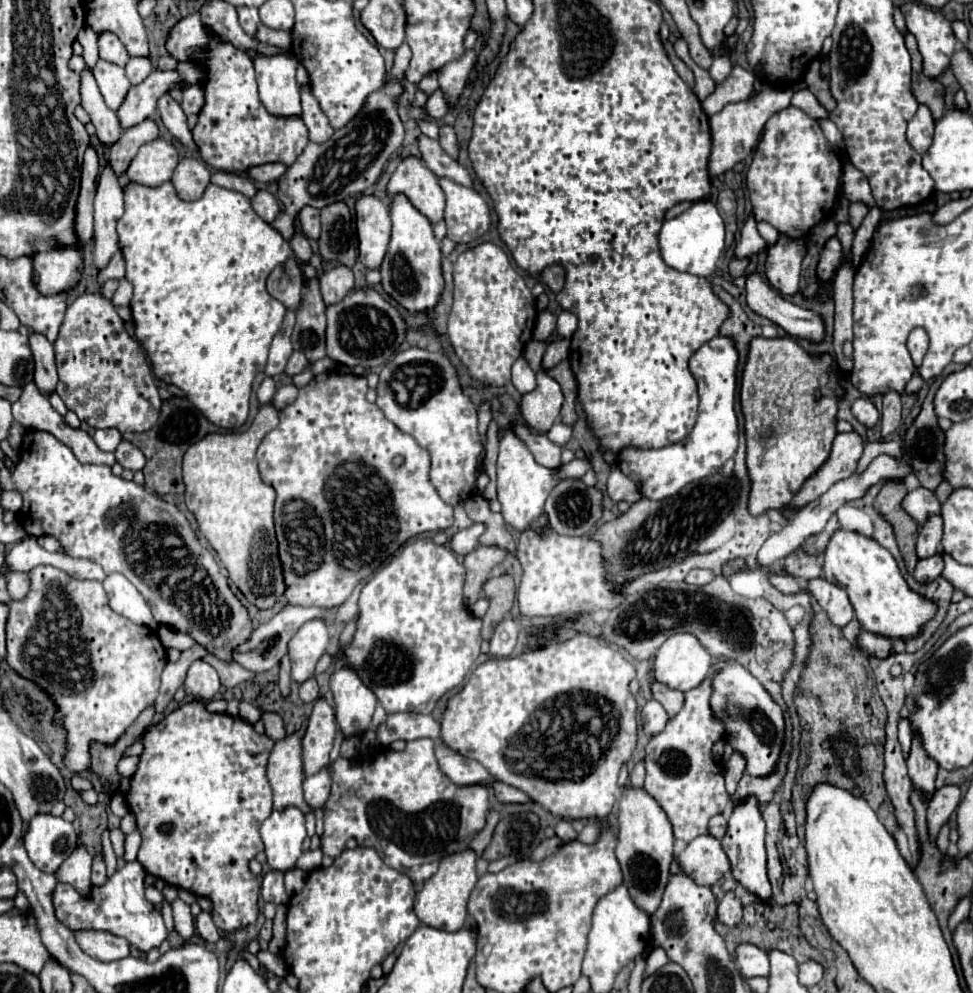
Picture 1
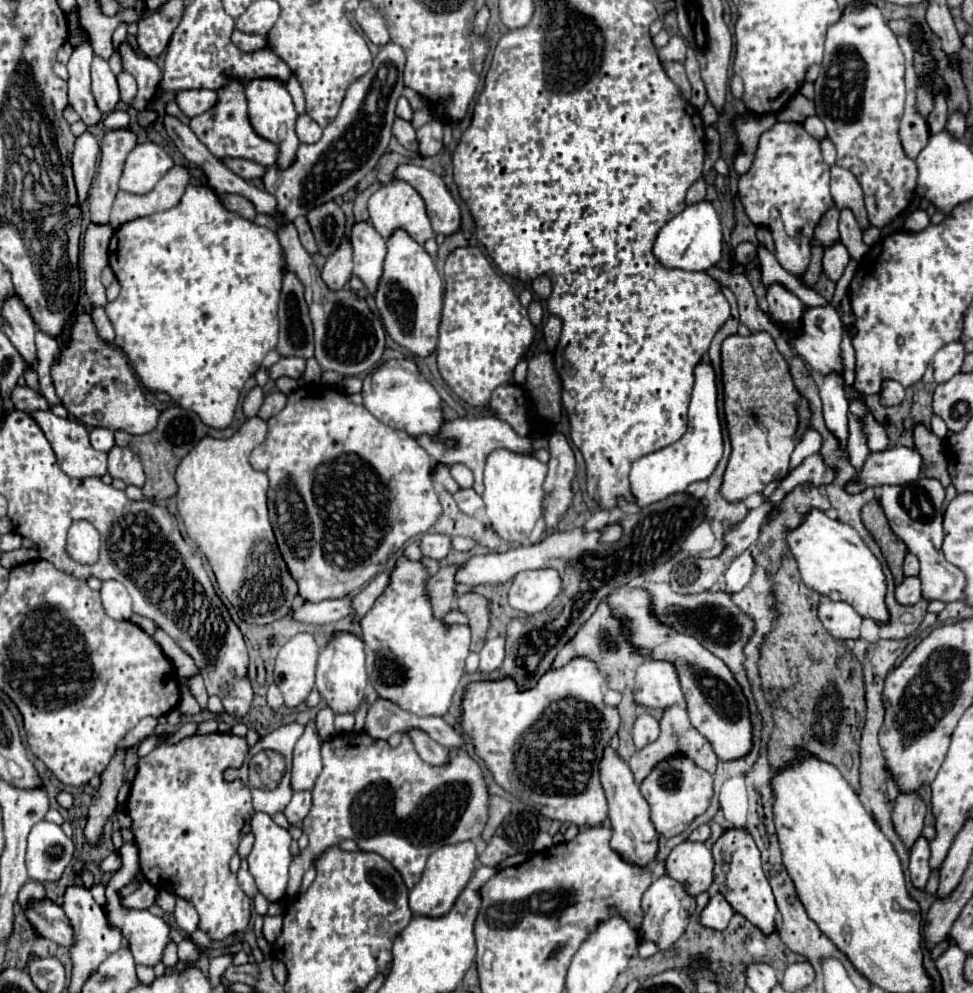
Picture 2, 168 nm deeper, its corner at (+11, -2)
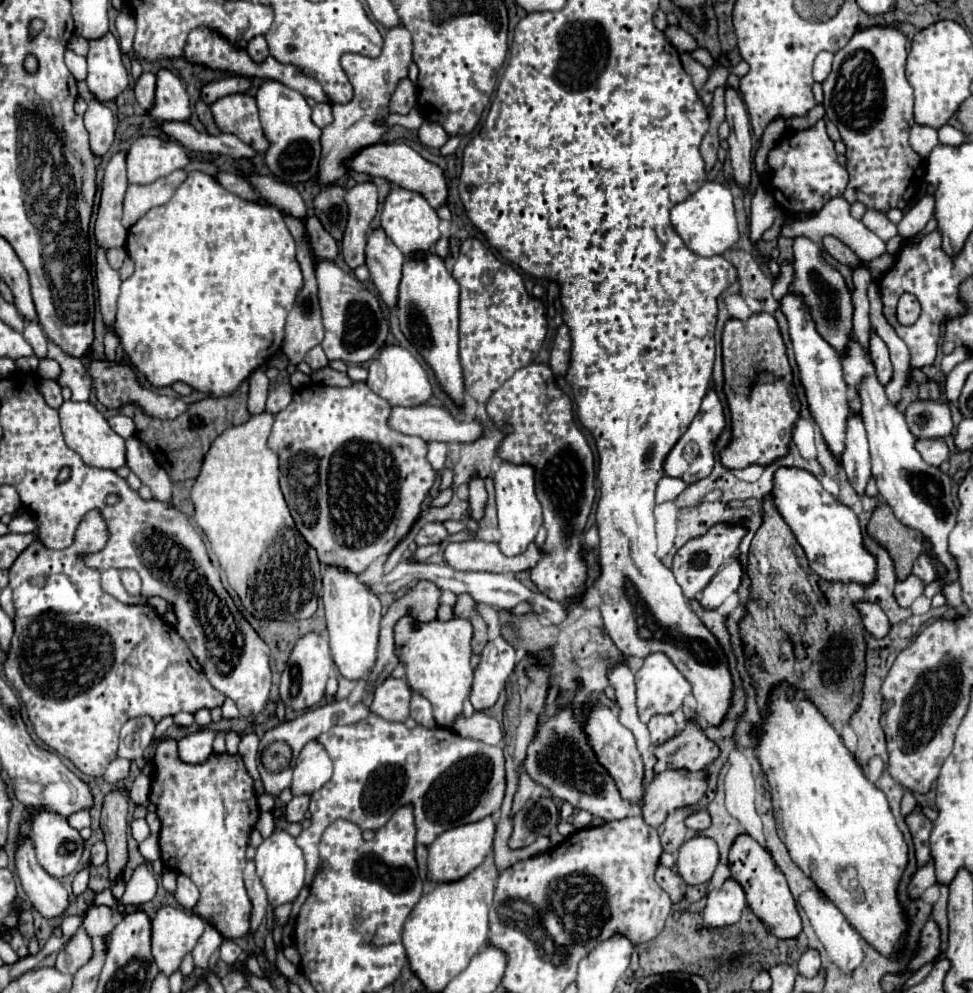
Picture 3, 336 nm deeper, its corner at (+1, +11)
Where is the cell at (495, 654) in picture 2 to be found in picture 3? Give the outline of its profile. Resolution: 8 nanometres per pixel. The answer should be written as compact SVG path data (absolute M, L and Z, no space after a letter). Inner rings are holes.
M497 636L481 652L481 664L475 670L471 704L475 710L483 710L495 704L499 692L505 688L509 674L517 662L515 648L503 638Z

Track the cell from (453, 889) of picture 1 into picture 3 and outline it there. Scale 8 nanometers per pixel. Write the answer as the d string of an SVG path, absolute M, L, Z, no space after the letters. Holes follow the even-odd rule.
M489 816L485 820L479 820L479 822L473 822L473 824L463 824L463 826L451 828L449 832L443 832L429 846L427 880L431 880L431 882L457 882L457 880L465 878L491 852L493 836L495 836L495 824Z

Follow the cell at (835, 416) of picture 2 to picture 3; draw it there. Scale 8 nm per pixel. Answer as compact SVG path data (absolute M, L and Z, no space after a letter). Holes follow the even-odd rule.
M851 412L845 428L845 450L841 454L841 466L857 492L865 492L865 484L871 476L869 446L865 436L865 426L859 412Z

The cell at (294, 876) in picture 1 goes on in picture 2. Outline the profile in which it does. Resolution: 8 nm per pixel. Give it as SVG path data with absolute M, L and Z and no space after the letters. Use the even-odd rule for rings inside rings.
M365 731L361 733L345 733L337 735L333 739L327 739L321 743L321 755L323 755L323 773L319 775L315 787L313 787L313 805L309 815L303 819L301 829L309 837L309 845L299 851L297 857L291 861L289 869L289 887L287 897L295 897L303 873L309 869L309 865L319 857L325 849L337 845L343 839L353 839L361 851L375 851L389 859L395 869L401 873L405 885L411 889L423 869L427 857L443 847L453 845L469 839L477 839L487 823L487 783L483 779L483 771L475 759L469 757L463 749L451 749L447 765L427 765L415 751L409 735L403 735L403 741L393 749L387 741L375 741L373 737L367 737Z

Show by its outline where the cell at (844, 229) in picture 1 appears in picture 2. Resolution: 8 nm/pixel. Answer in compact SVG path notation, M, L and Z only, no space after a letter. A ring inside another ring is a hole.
M841 243L825 249L825 255L823 255L823 271L825 271L825 275L829 275L831 281L837 281L843 275L849 259L851 257L849 257L847 249Z

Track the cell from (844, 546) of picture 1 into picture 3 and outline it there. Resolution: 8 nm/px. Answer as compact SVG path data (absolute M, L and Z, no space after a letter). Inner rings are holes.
M779 468L773 482L773 500L793 530L797 542L803 546L811 566L821 564L815 570L823 580L829 582L857 582L871 584L877 578L877 558L865 548L857 514L823 490L821 482L807 470Z

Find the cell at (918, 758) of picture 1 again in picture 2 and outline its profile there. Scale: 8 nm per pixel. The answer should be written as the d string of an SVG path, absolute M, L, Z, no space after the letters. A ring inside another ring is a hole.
M899 793L897 803L893 807L893 827L907 849L911 849L921 835L925 811L927 811L925 803L915 793L909 795Z

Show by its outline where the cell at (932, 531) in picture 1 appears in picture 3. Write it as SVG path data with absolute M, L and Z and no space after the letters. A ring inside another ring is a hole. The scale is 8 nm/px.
M923 550L919 554L919 558L913 564L913 574L919 576L925 584L929 584L935 578L935 566L933 566L933 558Z

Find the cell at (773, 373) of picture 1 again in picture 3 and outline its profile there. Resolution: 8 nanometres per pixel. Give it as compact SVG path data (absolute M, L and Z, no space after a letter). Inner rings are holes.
M765 312L753 314L745 322L731 318L723 330L723 366L725 366L725 396L729 402L731 422L733 422L733 438L731 444L721 452L721 464L727 470L741 470L751 464L765 468L773 464L777 458L787 456L799 412L793 406L793 396L791 396L793 372L787 360L787 350L777 320Z

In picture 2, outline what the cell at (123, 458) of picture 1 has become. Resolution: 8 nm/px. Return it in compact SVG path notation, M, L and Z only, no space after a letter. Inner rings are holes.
M113 447L109 451L109 475L113 479L121 479L127 485L143 487L145 485L145 475L143 475L143 465L139 457L125 447Z

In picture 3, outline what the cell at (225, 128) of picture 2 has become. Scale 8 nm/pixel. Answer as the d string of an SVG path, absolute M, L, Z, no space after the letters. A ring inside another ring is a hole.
M231 94L211 104L211 114L221 132L235 134L257 152L267 152L269 140L263 134L255 98L249 94Z

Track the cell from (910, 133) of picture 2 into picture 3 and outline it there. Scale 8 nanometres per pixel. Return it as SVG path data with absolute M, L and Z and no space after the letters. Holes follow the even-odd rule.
M913 124L911 126L911 148L919 154L919 156L929 156L929 152L939 144L937 140L937 130L931 126L921 126L921 124Z

